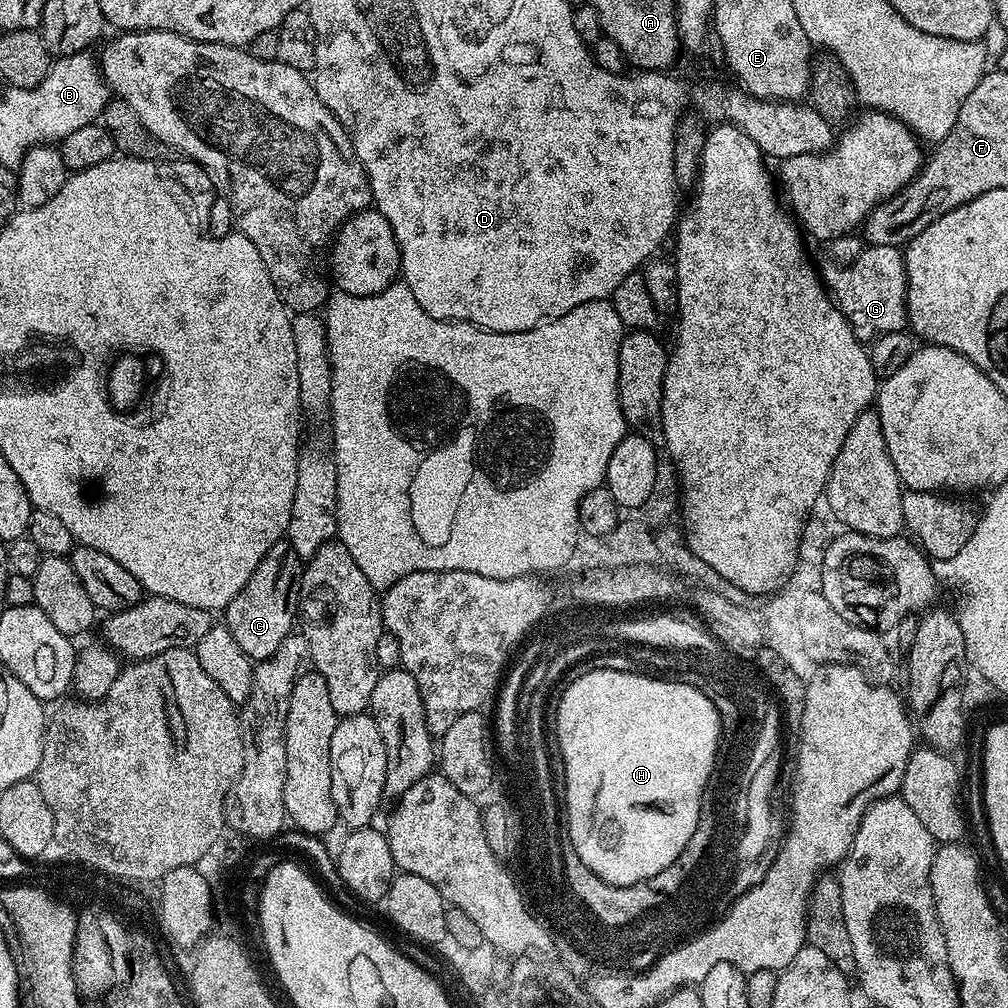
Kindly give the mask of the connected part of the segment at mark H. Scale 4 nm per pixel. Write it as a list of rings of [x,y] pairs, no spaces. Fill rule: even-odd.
[[[596,669],[586,676],[585,680],[577,680],[574,687],[566,690],[564,704],[558,710],[559,733],[564,740],[564,757],[566,758],[566,804],[568,806],[568,841],[574,846],[578,858],[590,870],[606,883],[616,887],[630,887],[651,881],[660,871],[668,866],[680,854],[690,836],[698,826],[700,800],[703,798],[704,787],[711,778],[711,770],[715,764],[716,747],[720,740],[719,714],[712,705],[710,698],[695,687],[675,680],[655,680],[652,674],[634,672],[615,672],[612,669]]]

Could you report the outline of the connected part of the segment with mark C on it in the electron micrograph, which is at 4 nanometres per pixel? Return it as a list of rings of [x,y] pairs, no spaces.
[[[281,538],[266,550],[266,558],[258,562],[258,570],[250,574],[250,582],[241,590],[227,608],[223,609],[223,623],[234,634],[234,642],[242,646],[249,660],[269,660],[282,646],[288,636],[293,635],[300,607],[300,574],[302,558],[286,538]]]

